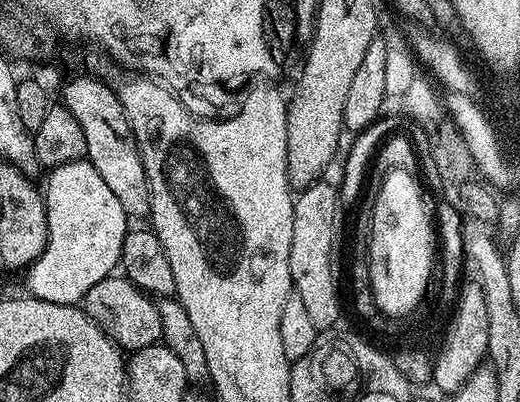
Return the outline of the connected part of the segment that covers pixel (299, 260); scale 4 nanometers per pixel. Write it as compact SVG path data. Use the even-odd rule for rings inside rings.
M325 182L312 183L294 198L291 257L289 258L294 292L299 297L299 301L303 301L303 306L307 308L311 322L321 333L336 328L333 326L336 325L337 318L341 315L341 267L337 262L341 259L341 209L343 207L339 202L338 188L334 184L332 187L331 184Z

